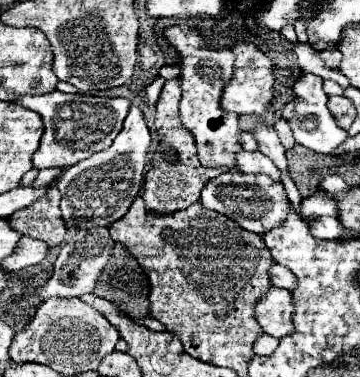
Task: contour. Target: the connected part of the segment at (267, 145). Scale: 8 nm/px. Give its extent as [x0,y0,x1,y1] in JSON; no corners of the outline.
[254,125,288,171]

